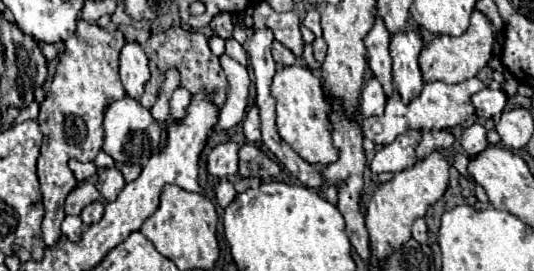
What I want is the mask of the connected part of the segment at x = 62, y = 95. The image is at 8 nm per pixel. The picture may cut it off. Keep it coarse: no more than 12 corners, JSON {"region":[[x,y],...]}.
{"region":[[77,18],[39,104],[43,240],[61,236],[67,162],[95,160],[125,96],[117,28]]}

